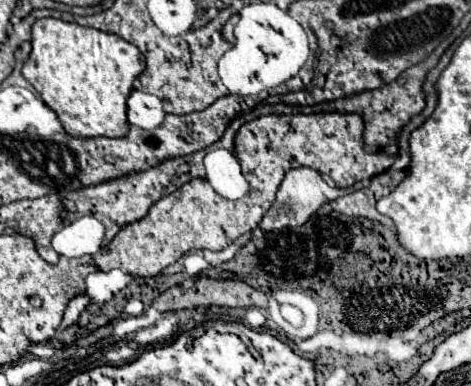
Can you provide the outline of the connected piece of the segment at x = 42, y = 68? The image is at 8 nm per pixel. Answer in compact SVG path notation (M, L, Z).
M41 18L33 24L33 52L23 76L41 94L43 102L57 114L63 130L75 138L123 138L129 130L127 98L135 78L145 70L141 52L117 34L97 28Z

